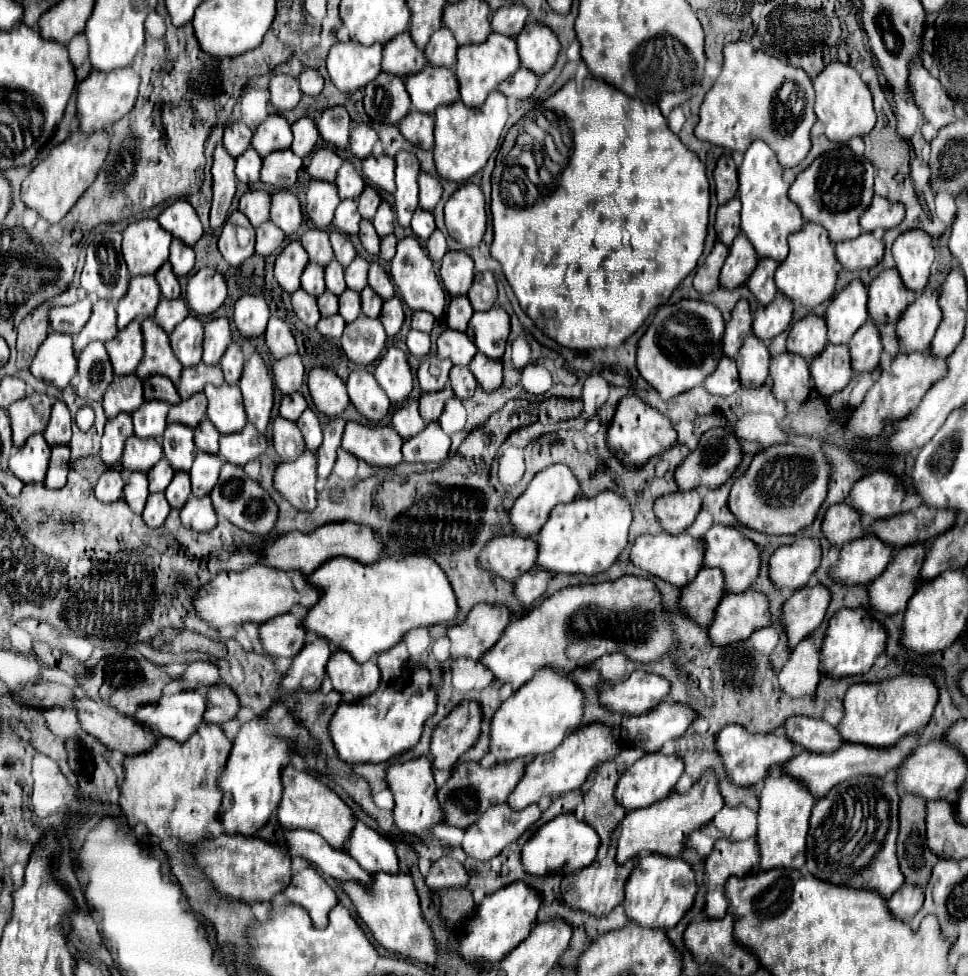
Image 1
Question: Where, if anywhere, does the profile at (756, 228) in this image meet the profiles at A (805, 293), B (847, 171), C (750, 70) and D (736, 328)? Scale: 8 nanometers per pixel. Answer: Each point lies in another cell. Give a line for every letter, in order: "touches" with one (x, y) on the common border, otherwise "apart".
A: touches (788, 243)
B: touches (795, 203)
C: touches (769, 147)
D: apart

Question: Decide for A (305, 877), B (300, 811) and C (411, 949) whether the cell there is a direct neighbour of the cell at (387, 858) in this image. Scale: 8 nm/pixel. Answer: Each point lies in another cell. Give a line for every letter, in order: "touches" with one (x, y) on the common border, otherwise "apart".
A: apart
B: touches (351, 836)
C: touches (387, 872)

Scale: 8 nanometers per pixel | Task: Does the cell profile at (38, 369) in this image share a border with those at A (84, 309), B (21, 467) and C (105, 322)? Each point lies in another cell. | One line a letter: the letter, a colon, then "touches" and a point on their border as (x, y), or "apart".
A: touches (63, 333)
B: apart
C: touches (73, 346)

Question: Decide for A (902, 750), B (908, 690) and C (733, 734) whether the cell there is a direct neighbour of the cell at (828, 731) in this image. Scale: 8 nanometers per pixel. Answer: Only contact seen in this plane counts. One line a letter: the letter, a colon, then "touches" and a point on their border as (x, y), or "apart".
A: touches (822, 752)
B: touches (841, 735)
C: touches (791, 740)

